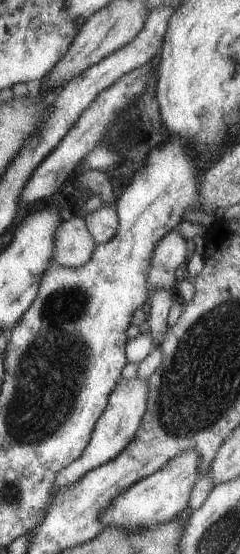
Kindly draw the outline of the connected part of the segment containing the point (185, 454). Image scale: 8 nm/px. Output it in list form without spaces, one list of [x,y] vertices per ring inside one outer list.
[[[184,450],[169,459],[158,471],[134,482],[115,497],[101,513],[103,527],[116,526],[127,530],[141,530],[170,521],[188,507],[190,492],[199,477],[199,455],[196,450]]]

